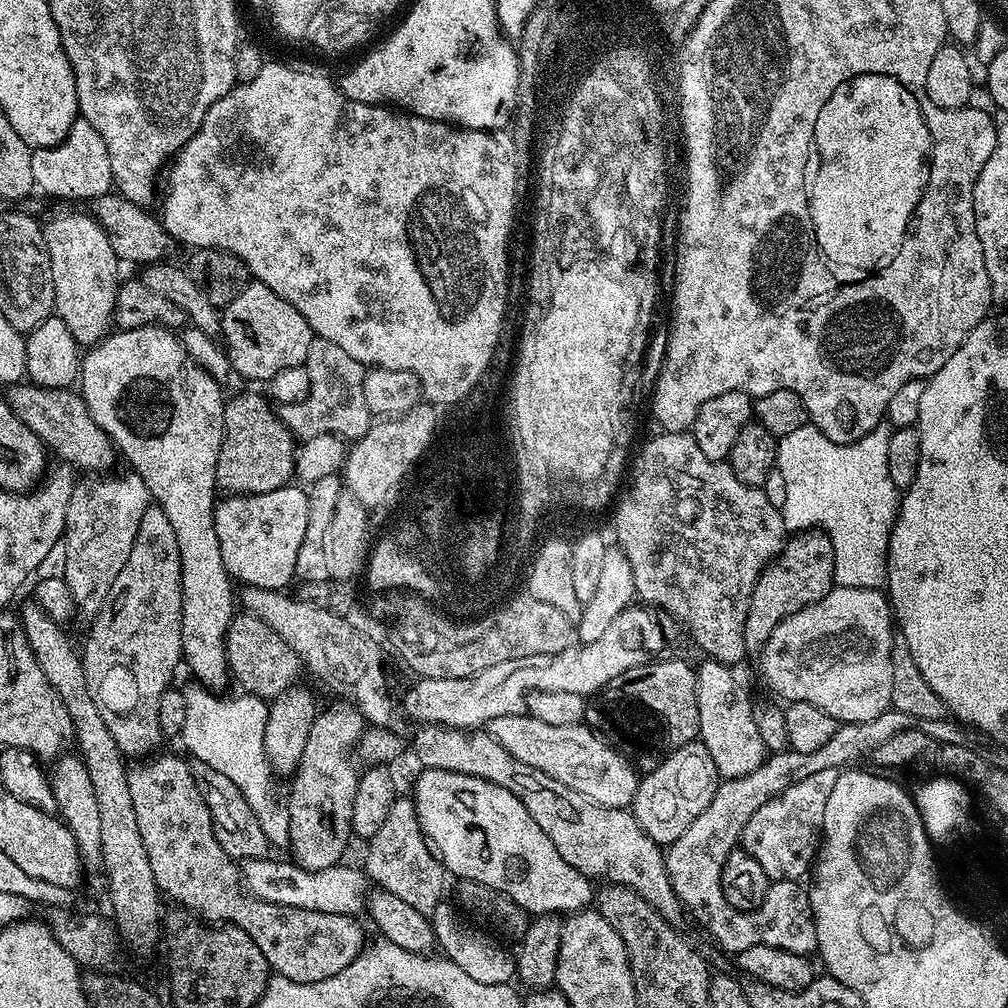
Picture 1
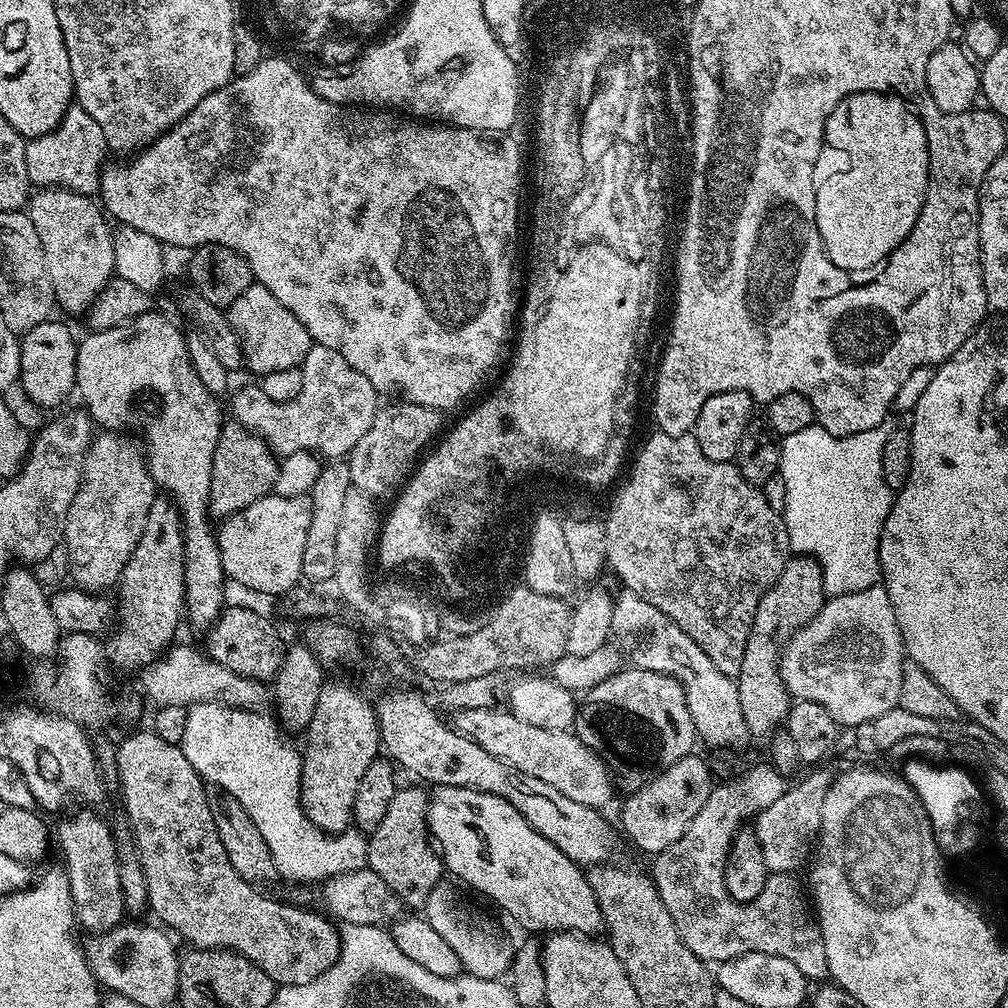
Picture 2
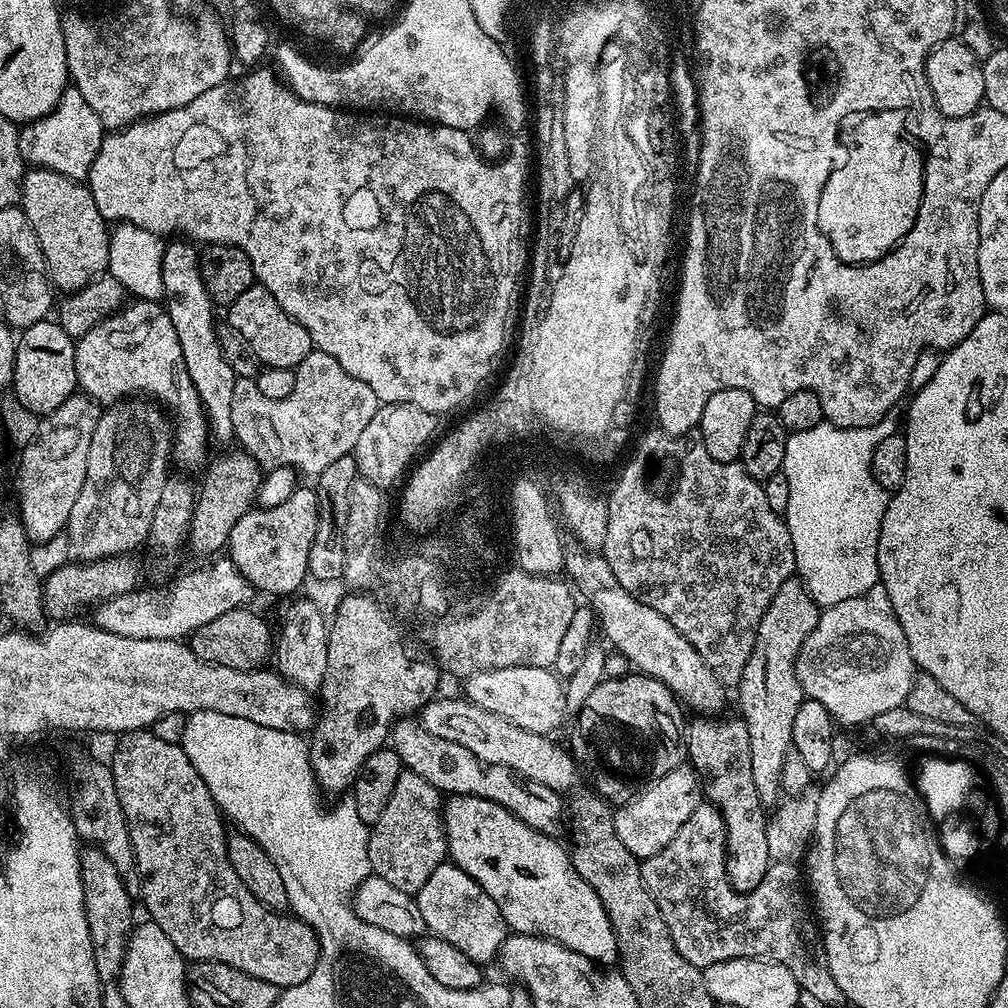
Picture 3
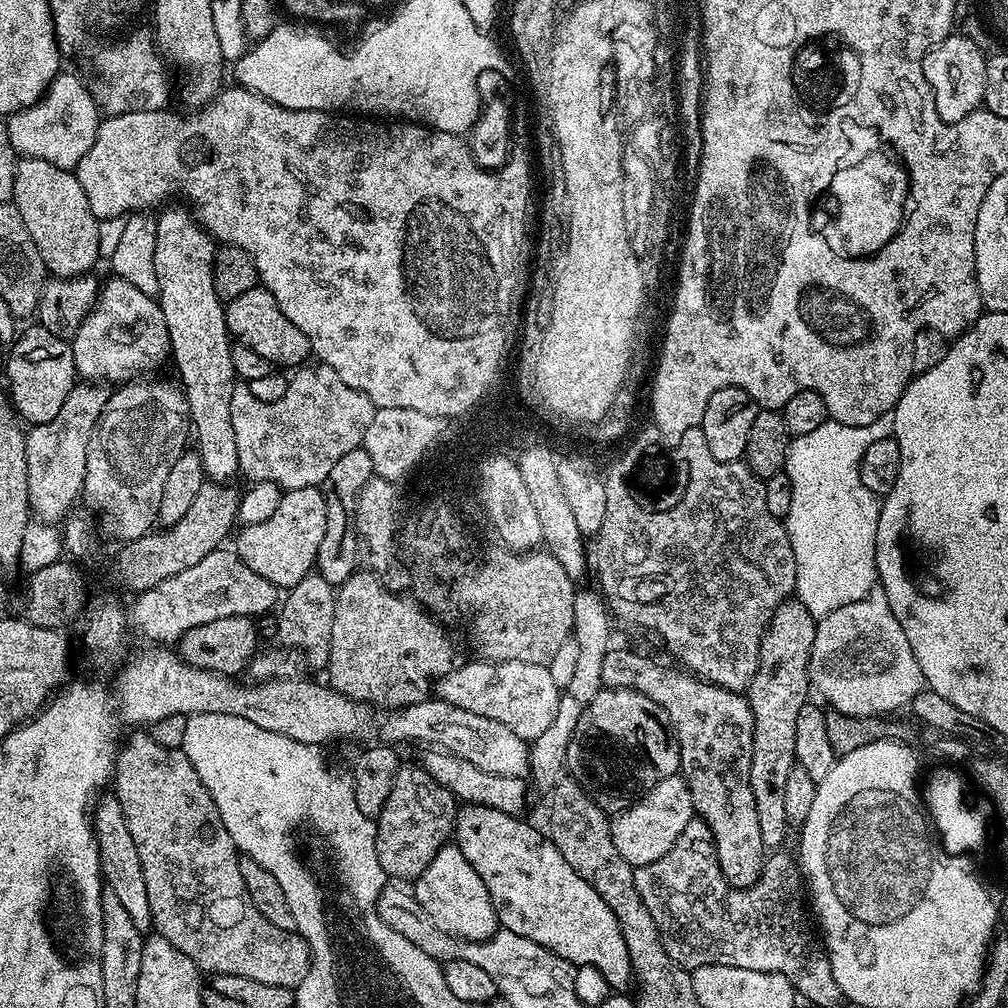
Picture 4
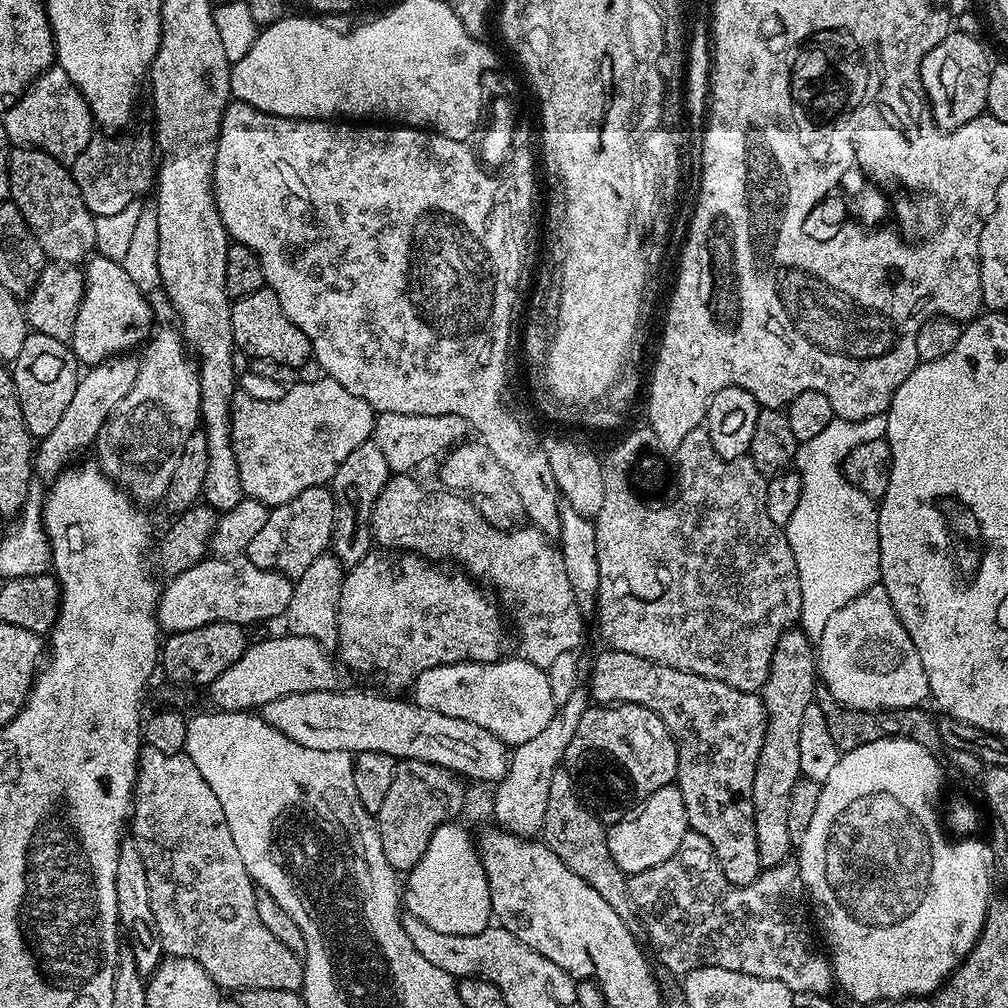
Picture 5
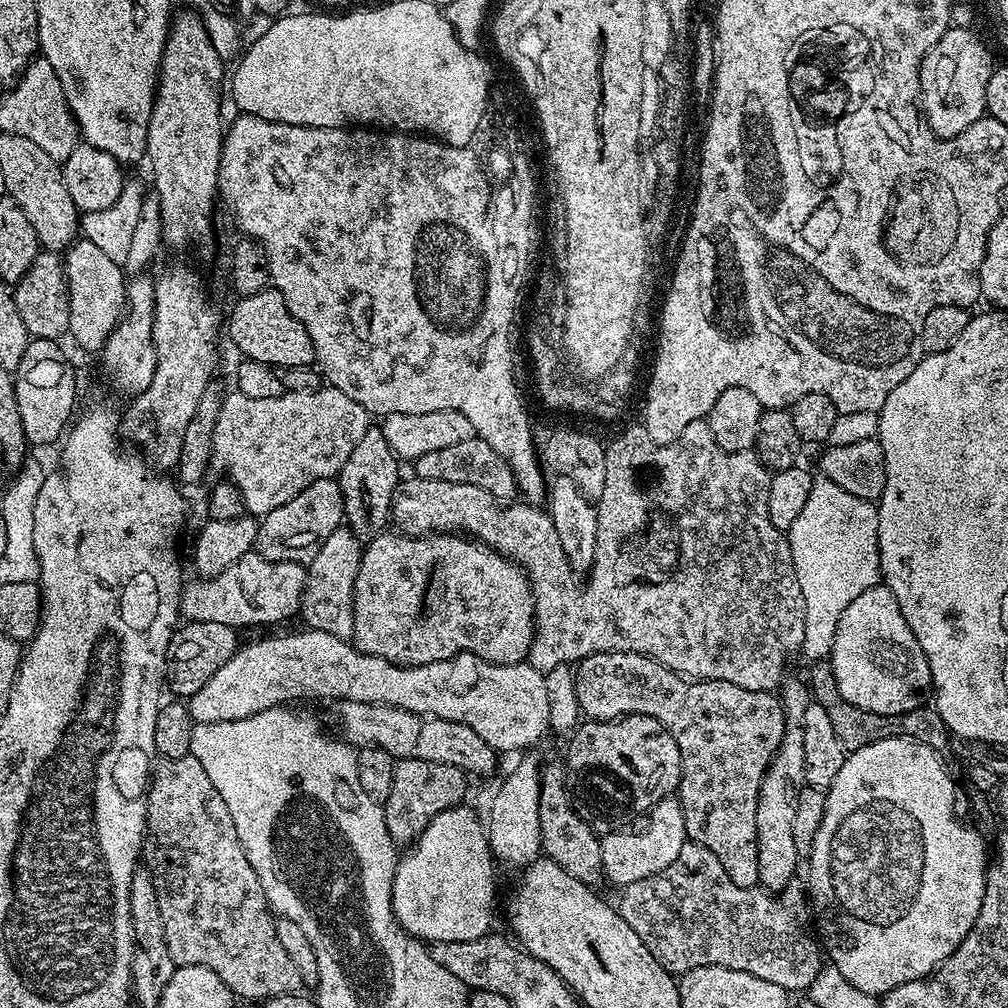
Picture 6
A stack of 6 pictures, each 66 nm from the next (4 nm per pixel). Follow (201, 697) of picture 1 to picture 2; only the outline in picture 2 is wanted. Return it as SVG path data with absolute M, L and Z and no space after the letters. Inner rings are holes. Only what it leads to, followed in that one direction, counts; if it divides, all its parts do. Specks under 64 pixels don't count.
M193 704L188 708L188 717L186 718L186 734L182 734L182 742L179 744L180 749L186 754L186 759L190 761L190 766L194 766L194 770L200 776L200 779L207 782L213 789L221 788L220 792L225 796L230 796L239 802L246 810L246 814L250 816L252 822L262 834L263 841L268 845L270 854L273 855L274 866L277 867L277 874L281 881L293 880L296 884L312 884L329 880L331 876L337 876L343 872L353 872L359 868L365 867L368 863L368 836L359 830L347 830L345 832L332 835L321 830L318 826L314 826L314 822L310 822L310 818L306 818L306 814L300 805L300 758L301 753L285 738L278 729L278 724L271 715L264 712L247 712L241 708L227 708L221 704Z

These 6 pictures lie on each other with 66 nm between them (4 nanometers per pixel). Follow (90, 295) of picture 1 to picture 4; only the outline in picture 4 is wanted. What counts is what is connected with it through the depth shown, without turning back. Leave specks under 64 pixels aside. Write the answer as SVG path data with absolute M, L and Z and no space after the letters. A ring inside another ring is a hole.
M42 158L17 159L11 203L22 214L44 267L53 277L83 276L93 271L100 256L102 224L90 210L75 171L54 166L54 162L42 162Z

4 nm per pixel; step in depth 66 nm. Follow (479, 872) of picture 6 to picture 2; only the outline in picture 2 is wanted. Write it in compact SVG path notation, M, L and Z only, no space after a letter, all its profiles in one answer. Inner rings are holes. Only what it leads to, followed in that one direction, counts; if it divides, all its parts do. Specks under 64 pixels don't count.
M441 882L434 886L434 890L430 890L430 898L422 909L423 915L430 922L430 926L438 930L439 936L450 946L450 950L458 954L467 975L487 980L501 979L512 965L513 942L511 944L504 937L503 930L490 917L483 916L476 908L471 908L460 897L461 889L455 883L452 884Z

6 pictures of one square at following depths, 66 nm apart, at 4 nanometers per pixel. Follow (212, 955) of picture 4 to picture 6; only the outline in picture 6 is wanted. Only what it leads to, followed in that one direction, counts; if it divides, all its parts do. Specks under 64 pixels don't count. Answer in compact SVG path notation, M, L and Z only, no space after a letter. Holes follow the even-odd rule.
M189 754L182 758L170 758L169 760L160 758L155 761L150 772L146 793L146 818L148 823L142 849L142 864L148 869L150 878L154 882L158 911L162 914L162 930L166 934L166 946L170 950L172 961L178 966L197 964L198 966L206 966L206 970L214 970L214 974L218 974L218 978L222 978L222 982L226 982L226 986L231 990L233 997L239 999L241 996L244 1000L263 1002L269 1000L271 996L281 996L291 992L299 993L302 985L298 978L297 967L290 962L289 955L282 950L282 945L278 942L273 915L262 907L262 893L256 882L254 866L250 866L250 862L242 850L242 842L234 830L234 818L230 818L230 810L226 810L226 802L222 802L222 794L218 794L218 790L214 790L214 782L210 782L210 777L206 775L206 770L202 770L202 762L198 762L198 758Z

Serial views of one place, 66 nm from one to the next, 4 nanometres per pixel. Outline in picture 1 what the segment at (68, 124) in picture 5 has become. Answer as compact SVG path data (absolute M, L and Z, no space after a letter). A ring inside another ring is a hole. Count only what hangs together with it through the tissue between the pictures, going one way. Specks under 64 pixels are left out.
M83 118L76 119L74 126L70 126L70 134L58 146L35 149L30 158L30 171L34 173L35 191L45 192L56 200L91 202L114 188L106 142L102 142L102 134Z

